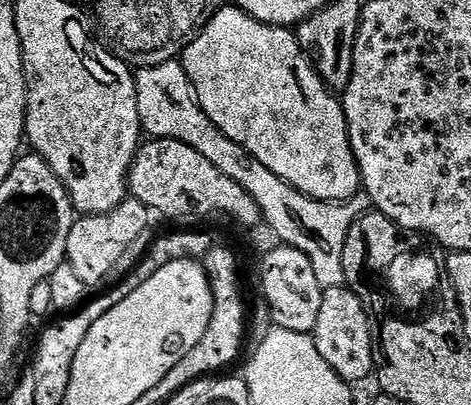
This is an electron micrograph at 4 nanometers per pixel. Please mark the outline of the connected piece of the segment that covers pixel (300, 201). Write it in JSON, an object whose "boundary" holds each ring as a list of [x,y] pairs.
{"boundary":[[[173,61],[153,67],[142,67],[135,72],[134,78],[138,97],[138,117],[145,136],[182,141],[186,145],[198,149],[198,153],[202,153],[202,157],[206,157],[206,161],[218,165],[218,169],[222,169],[222,173],[226,173],[226,177],[230,177],[230,181],[238,181],[238,185],[242,185],[242,189],[246,189],[246,193],[250,193],[250,197],[254,197],[254,201],[258,201],[263,222],[272,226],[272,231],[280,238],[277,240],[281,244],[298,249],[302,253],[306,253],[306,257],[310,257],[310,265],[314,265],[314,274],[318,276],[320,287],[345,286],[342,253],[346,245],[346,237],[350,233],[354,221],[365,214],[370,207],[369,200],[363,194],[356,195],[350,201],[342,203],[324,203],[320,199],[311,199],[310,196],[304,195],[297,187],[291,187],[289,183],[282,181],[282,177],[278,177],[278,173],[270,173],[270,169],[266,169],[266,165],[262,165],[262,161],[255,159],[241,143],[230,141],[230,137],[223,135],[218,129],[218,125],[214,125],[214,121],[210,121],[210,117],[206,117],[199,101],[196,100],[196,91],[192,88],[192,83],[184,71],[183,62]]]}

